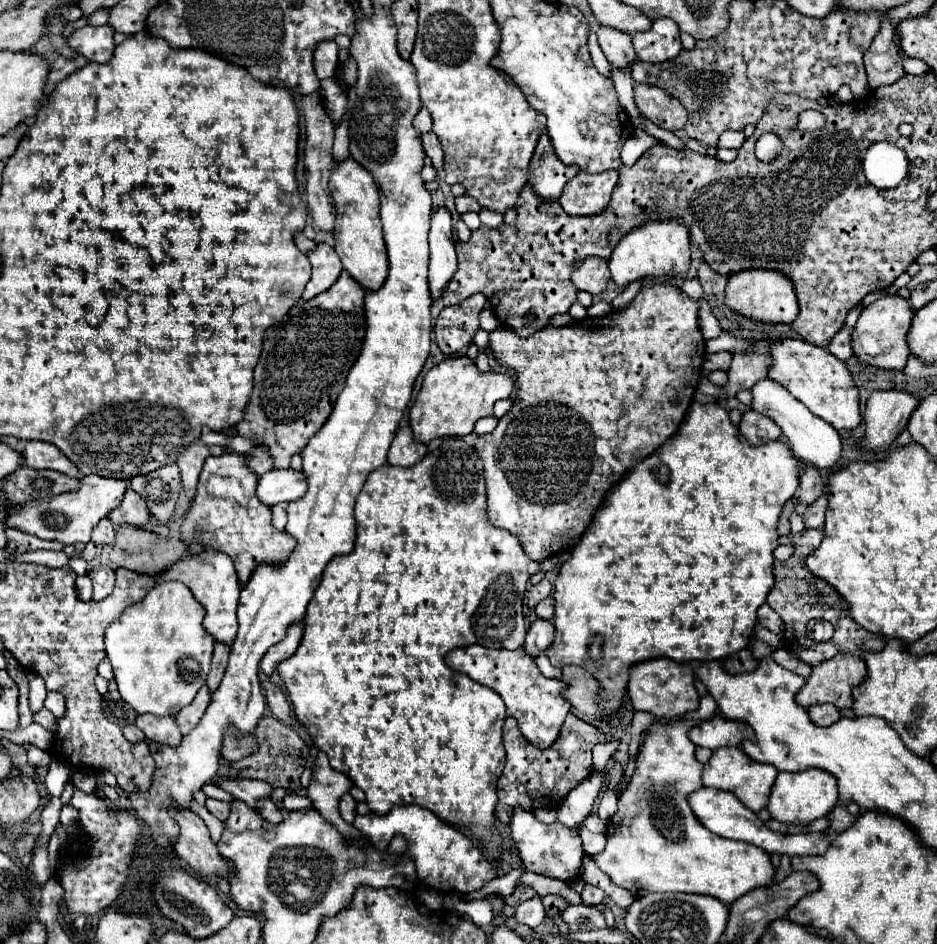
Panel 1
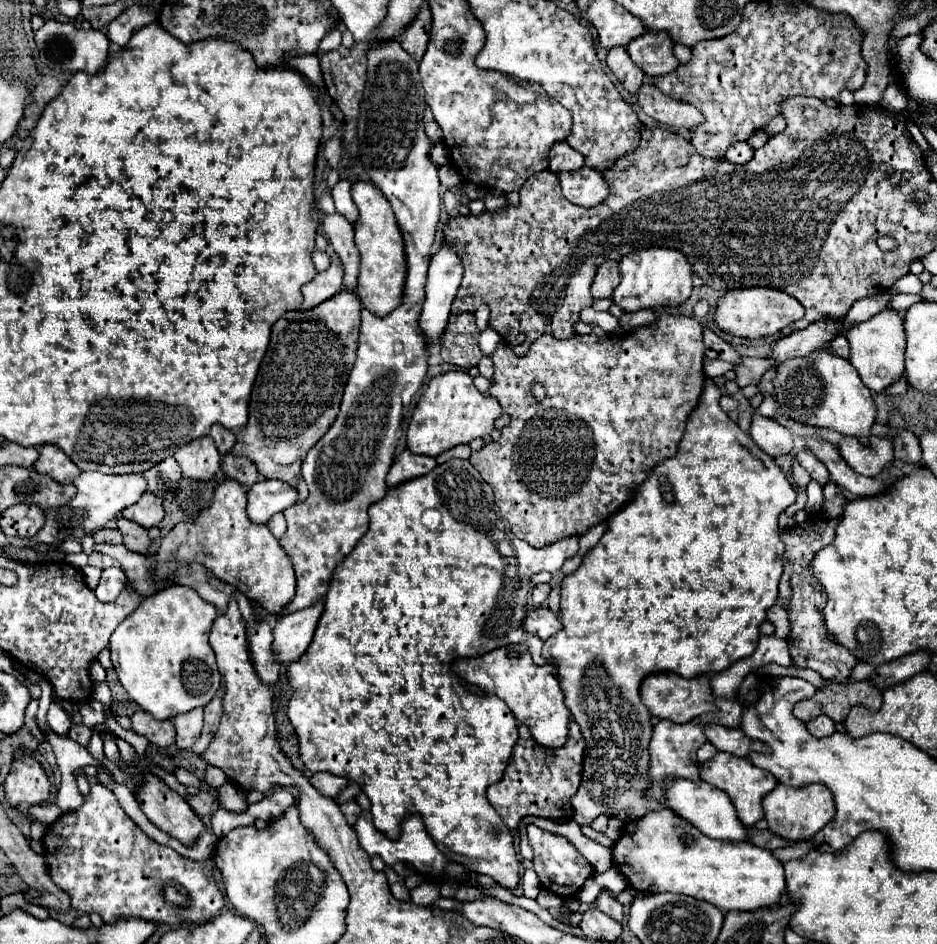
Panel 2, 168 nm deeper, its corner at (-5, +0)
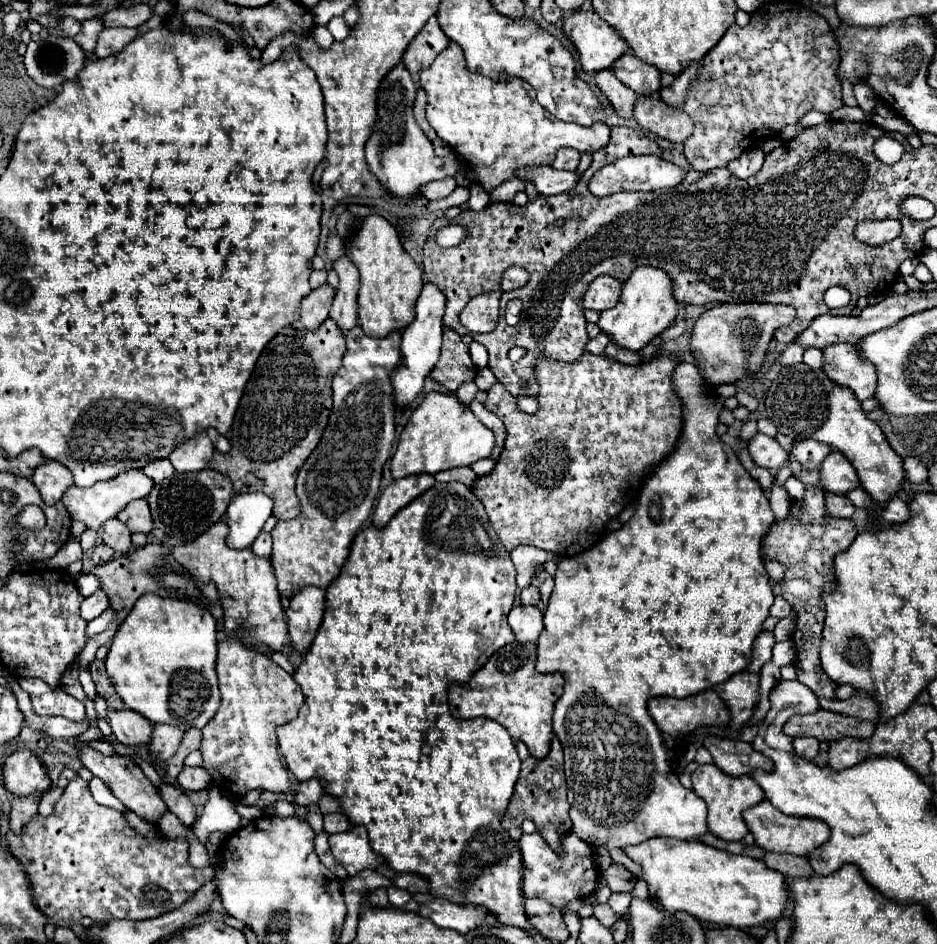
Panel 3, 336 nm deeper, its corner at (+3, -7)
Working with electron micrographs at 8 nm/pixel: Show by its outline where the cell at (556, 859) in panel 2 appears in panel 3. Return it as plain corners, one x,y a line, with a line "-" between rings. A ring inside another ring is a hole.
538,831
530,835
524,833
520,839
520,849
524,857
524,881
522,881
524,895
544,899
558,909
566,907
574,899
588,897
594,891
596,879
600,875
594,863
594,851
588,843
580,841
574,833
568,833
562,845
564,845
564,857
556,855

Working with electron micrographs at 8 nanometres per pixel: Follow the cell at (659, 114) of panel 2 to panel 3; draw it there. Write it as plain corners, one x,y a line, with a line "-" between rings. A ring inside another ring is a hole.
656,95
636,99
634,119
644,131
668,139
672,143
684,143
694,129
692,119
684,111
666,105

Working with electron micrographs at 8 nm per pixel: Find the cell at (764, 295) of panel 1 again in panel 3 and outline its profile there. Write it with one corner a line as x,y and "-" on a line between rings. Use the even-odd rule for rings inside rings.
720,303
702,313
692,327
690,353
696,359
700,373
704,373
704,383
714,385
708,389
742,381
748,375
758,377
774,331
788,325
794,317
796,309
772,303

